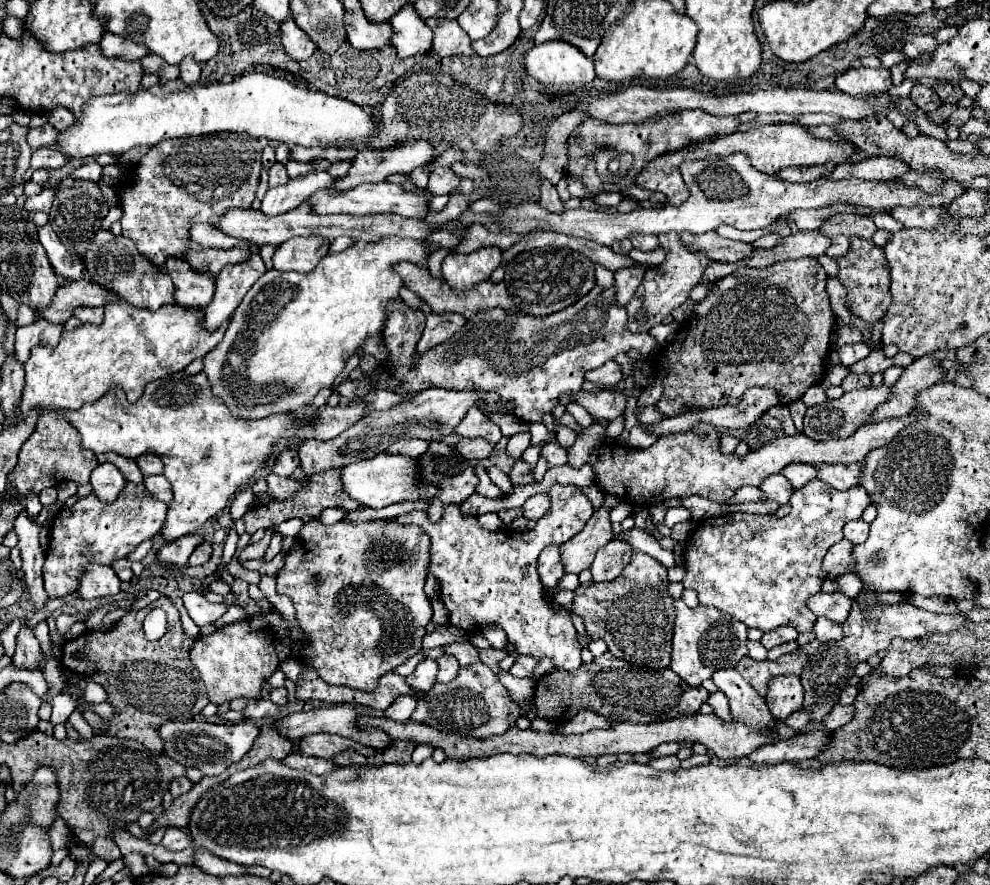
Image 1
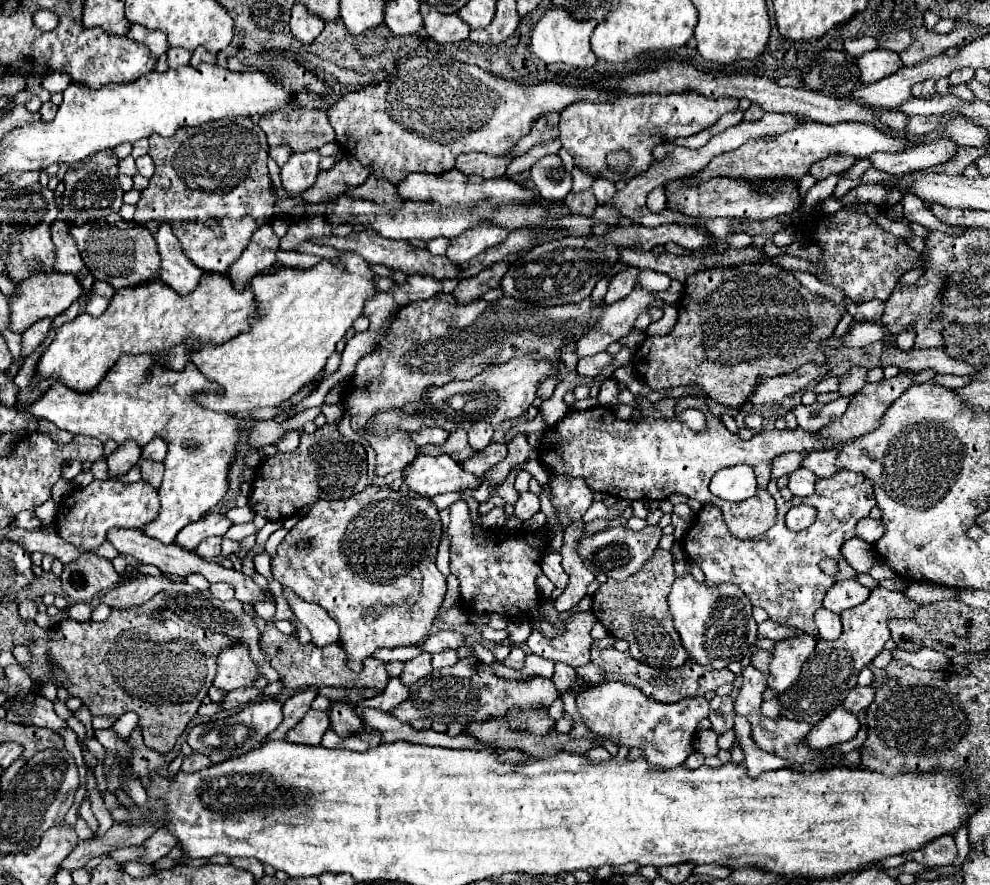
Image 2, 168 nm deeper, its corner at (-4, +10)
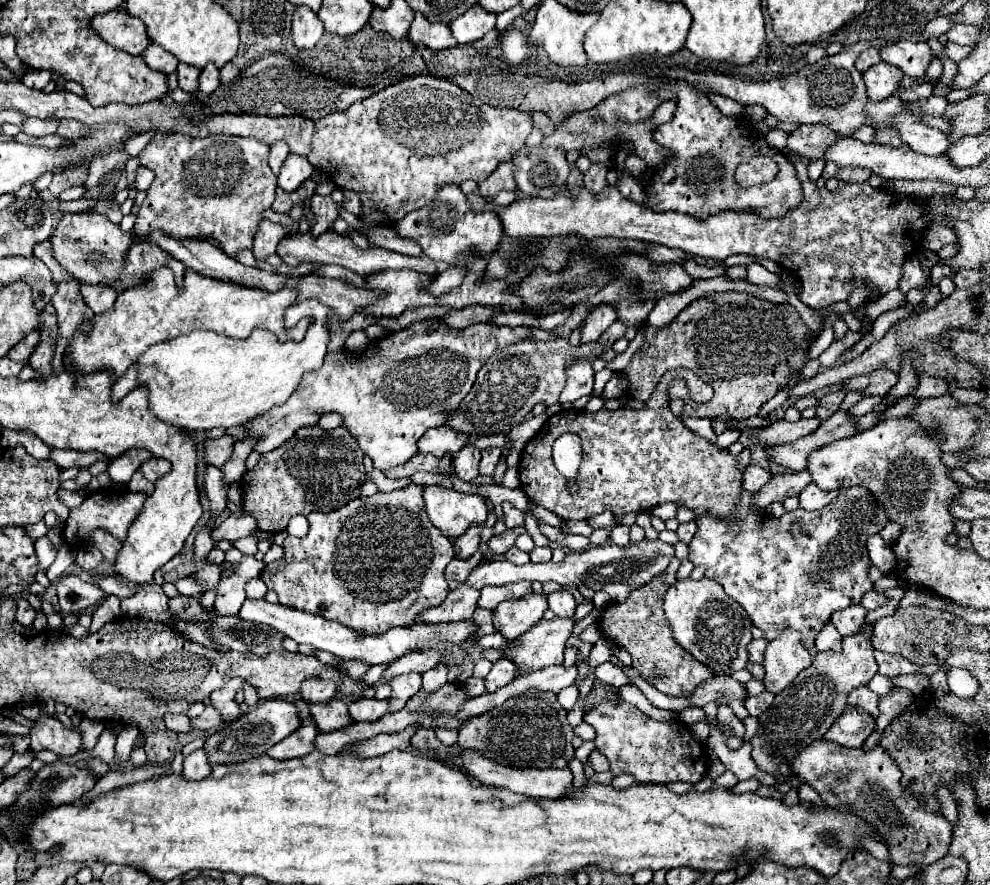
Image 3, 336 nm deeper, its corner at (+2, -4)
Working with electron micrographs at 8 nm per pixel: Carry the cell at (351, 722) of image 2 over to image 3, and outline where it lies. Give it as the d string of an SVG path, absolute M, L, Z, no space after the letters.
M332 698L328 702L320 702L320 704L312 704L310 716L314 718L314 724L318 726L320 732L338 730L338 728L352 724L350 714L348 714L348 706L338 698Z

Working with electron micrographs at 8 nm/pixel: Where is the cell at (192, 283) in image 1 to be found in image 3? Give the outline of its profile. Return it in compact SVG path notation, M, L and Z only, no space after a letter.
M150 242L132 244L126 252L124 268L122 268L120 276L116 278L116 286L122 290L132 288L140 278L144 278L148 272L152 272L154 268L160 268L160 266L174 266L176 282L182 284L184 266L178 260L174 260L168 252L160 250L160 246L156 246L156 244L150 244Z

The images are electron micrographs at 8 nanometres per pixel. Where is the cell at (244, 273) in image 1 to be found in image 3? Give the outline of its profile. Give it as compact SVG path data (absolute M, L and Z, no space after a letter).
M262 220L260 226L258 226L258 232L254 236L254 256L258 262L262 262L268 254L274 254L276 252L276 246L278 242L290 232L290 228L278 224L278 222L272 222L272 220Z

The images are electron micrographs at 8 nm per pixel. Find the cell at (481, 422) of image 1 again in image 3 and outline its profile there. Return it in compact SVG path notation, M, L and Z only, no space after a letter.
M464 446L452 460L452 464L456 466L456 474L464 480L464 482L472 482L474 478L478 478L478 466L480 466L480 450L474 446Z

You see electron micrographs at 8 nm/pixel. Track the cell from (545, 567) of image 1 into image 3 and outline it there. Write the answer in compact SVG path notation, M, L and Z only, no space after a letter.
M564 588L554 592L554 594L550 594L548 596L548 604L550 604L550 610L560 618L572 618L574 612L576 612L576 600Z

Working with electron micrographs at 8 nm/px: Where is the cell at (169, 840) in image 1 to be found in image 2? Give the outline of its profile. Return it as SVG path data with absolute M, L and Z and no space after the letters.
M160 828L144 842L144 846L146 846L144 862L154 864L158 858L166 856L174 846L178 846L178 838L168 828Z

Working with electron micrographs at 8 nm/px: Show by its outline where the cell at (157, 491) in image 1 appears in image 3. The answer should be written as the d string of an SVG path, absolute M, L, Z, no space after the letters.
M136 472L136 474L132 476L132 480L128 482L128 488L130 488L132 492L144 492L146 496L150 496L150 494L154 492L154 484L152 484L150 480L146 480L146 478L142 476L142 472Z

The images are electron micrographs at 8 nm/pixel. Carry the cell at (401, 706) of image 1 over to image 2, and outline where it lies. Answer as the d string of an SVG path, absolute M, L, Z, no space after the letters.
M392 678L390 684L386 686L386 690L370 700L362 700L358 704L362 704L362 708L378 708L382 712L390 712L392 708L396 708L398 704L402 704L404 700L408 700L410 696L410 688L402 684L400 678Z

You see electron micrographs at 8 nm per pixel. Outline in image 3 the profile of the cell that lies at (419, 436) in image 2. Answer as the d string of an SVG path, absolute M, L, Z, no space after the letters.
M440 426L440 428L430 428L420 438L418 448L420 452L430 452L438 458L444 458L444 456L454 456L456 452L460 452L466 440L468 440L468 434L458 432L450 426Z

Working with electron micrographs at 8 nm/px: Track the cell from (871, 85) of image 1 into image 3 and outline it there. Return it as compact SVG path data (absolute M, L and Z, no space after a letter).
M880 62L872 68L868 68L862 76L864 76L866 88L868 88L868 96L872 100L884 100L884 98L890 98L898 90L904 72L892 64Z

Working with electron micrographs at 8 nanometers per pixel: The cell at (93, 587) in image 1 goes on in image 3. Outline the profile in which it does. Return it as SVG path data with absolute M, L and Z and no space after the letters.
M62 576L56 582L56 590L60 600L60 612L64 614L80 614L106 596L98 586L88 584L78 576Z

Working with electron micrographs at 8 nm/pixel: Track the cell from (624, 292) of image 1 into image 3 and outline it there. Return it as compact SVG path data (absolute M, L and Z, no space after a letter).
M598 306L590 312L590 316L582 322L582 330L580 330L580 344L588 344L588 342L596 342L604 330L616 320L616 310L612 306Z

